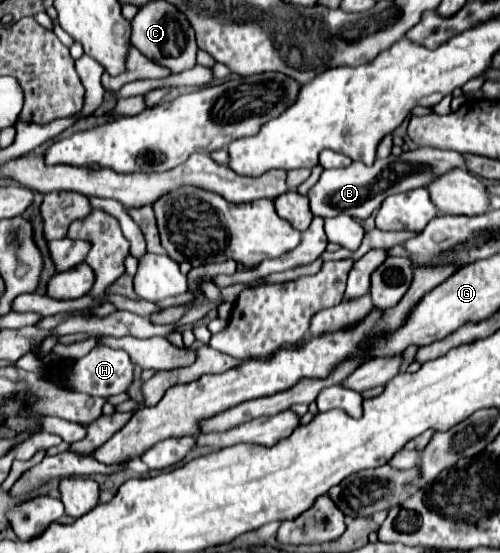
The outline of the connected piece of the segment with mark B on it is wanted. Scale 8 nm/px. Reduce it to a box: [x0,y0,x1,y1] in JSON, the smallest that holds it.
[308,148,464,218]

